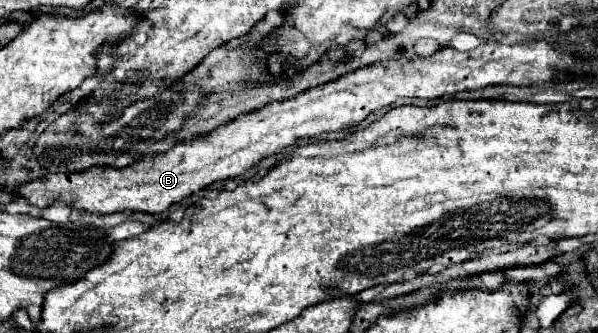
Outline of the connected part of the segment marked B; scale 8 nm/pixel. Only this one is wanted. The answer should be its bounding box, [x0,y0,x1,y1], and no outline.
[16,40,578,214]

